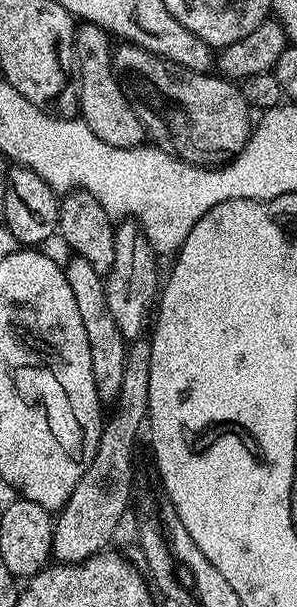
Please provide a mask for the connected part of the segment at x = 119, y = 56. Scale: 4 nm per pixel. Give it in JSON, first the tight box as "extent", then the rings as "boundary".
{"extent":[112,45,252,167],"boundary":[[[138,45],[121,47],[112,53],[114,76],[136,111],[145,136],[157,148],[192,165],[218,167],[246,146],[252,134],[252,113],[235,82],[213,72],[195,73]]]}

